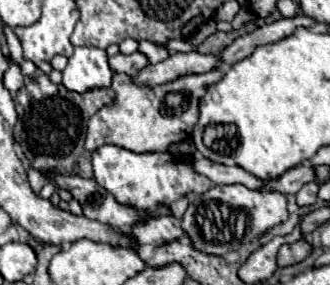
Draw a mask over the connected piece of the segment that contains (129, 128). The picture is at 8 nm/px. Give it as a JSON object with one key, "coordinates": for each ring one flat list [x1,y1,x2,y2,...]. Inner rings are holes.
{"coordinates":[[215,69,201,75,183,75,175,81,149,87,137,85,133,77,125,73,115,73,111,85,115,99,111,105,103,105,103,109,89,119,85,147,95,151,97,147,111,143,135,153,167,151,169,145,191,137,193,127,199,121,199,99,205,95,207,87,219,83,221,77,223,73]]}

